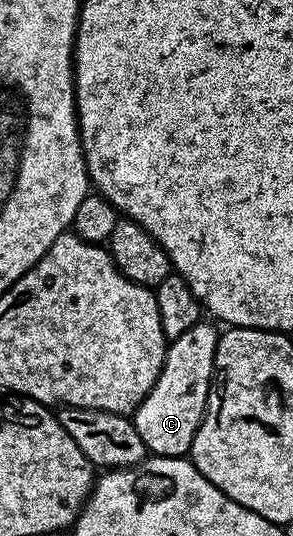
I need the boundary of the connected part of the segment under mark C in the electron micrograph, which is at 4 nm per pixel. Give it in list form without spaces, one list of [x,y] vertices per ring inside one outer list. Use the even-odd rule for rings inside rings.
[[[202,319],[195,327],[183,331],[183,335],[172,338],[165,351],[165,362],[159,371],[159,379],[155,379],[155,387],[143,399],[143,403],[131,415],[135,431],[139,431],[139,439],[143,439],[146,450],[159,457],[185,457],[193,448],[193,440],[201,420],[205,417],[205,404],[209,398],[209,386],[213,379],[213,364],[217,354],[217,338],[219,329],[216,324]]]

